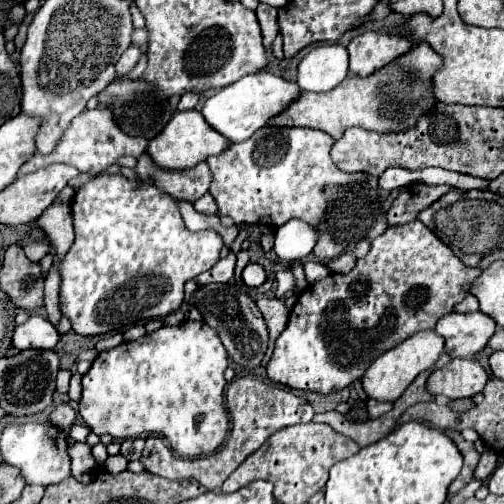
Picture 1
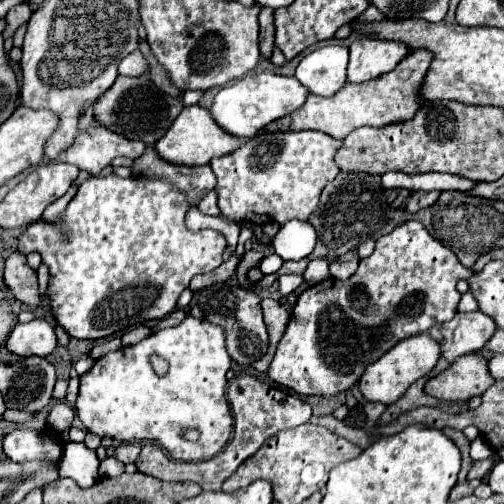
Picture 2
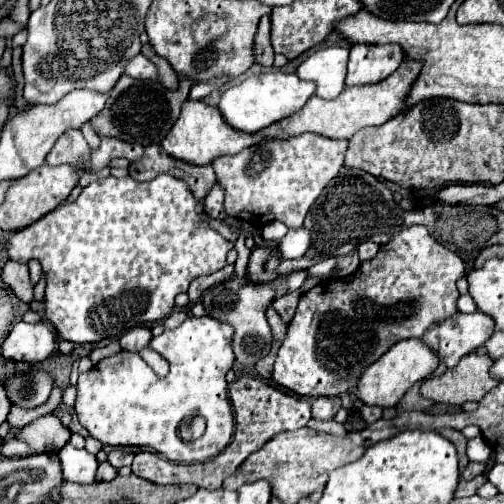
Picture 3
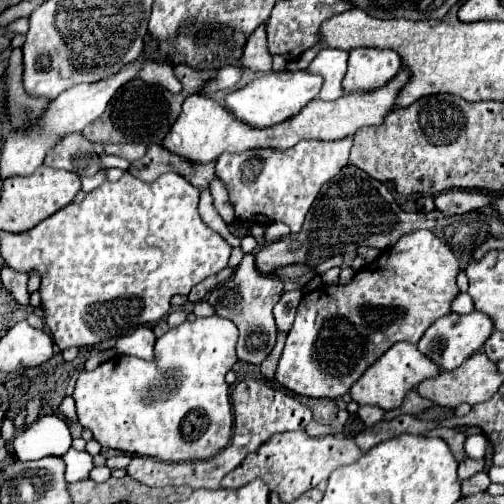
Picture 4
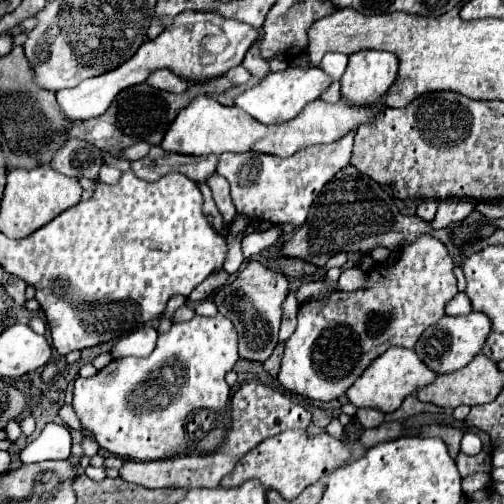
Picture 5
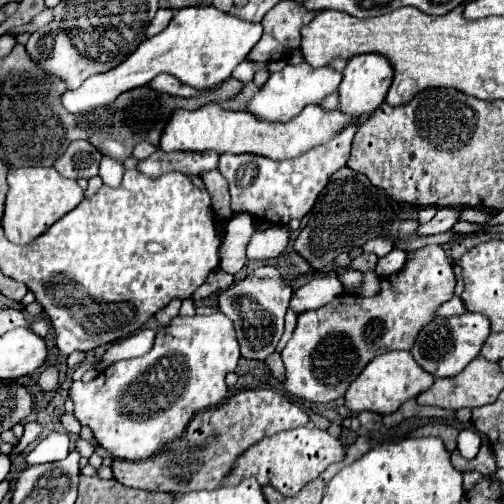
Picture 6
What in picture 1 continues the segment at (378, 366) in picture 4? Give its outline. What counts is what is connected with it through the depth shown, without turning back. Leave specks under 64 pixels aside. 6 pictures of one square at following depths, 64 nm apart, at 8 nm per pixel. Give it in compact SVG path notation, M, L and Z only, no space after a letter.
M422 330L412 334L412 338L404 340L396 348L380 354L370 368L362 376L362 386L370 398L384 400L384 402L394 402L396 398L402 396L402 392L410 386L410 382L424 370L432 368L438 356L444 352L444 338L438 336L434 330Z

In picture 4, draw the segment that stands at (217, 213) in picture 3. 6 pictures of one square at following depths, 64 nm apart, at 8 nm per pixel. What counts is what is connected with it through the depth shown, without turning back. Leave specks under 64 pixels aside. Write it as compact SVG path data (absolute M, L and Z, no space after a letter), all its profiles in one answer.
M218 178L212 180L212 184L210 184L210 194L212 194L212 198L214 198L214 208L216 208L216 212L222 216L226 224L232 223L236 219L235 213L232 212L232 206L228 204L228 192L226 192L224 184L222 184Z

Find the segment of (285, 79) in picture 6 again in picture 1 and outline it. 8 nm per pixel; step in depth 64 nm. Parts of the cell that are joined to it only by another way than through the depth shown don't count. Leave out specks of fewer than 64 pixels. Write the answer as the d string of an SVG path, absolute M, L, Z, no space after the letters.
M258 72L242 76L240 80L224 86L214 96L210 96L202 108L204 120L220 132L230 142L244 142L248 140L258 128L266 126L266 122L282 112L292 100L296 100L300 94L300 86L294 82L286 82L280 76L274 76L270 72Z

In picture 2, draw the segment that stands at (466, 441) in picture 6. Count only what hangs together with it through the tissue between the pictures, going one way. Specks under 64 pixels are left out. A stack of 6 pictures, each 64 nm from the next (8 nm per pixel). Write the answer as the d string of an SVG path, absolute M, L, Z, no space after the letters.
M476 438L474 442L472 442L472 448L470 448L470 456L474 458L474 460L482 460L482 458L488 458L488 456L492 456L492 448L484 442L484 438Z

